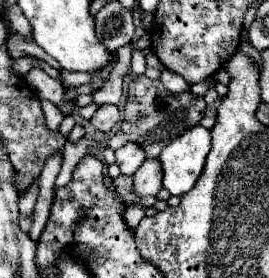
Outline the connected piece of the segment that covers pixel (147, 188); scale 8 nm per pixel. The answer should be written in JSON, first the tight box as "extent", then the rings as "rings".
{"extent":[134,158,162,196],"rings":[[[160,158],[144,160],[134,174],[134,192],[138,196],[156,196],[162,188],[162,164]]]}

